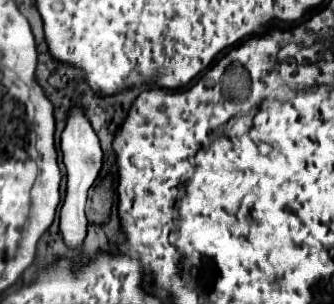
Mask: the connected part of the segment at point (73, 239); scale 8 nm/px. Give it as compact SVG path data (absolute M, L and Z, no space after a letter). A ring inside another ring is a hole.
M83 113L69 115L67 127L61 137L61 151L63 151L63 163L67 167L67 195L65 195L65 203L61 207L61 233L63 233L65 243L71 249L81 251L85 231L87 231L87 217L85 217L87 191L93 185L93 181L97 179L97 175L101 171L101 163L103 163L103 151L101 151L99 139L97 139L91 123L87 121L87 117L83 117Z

